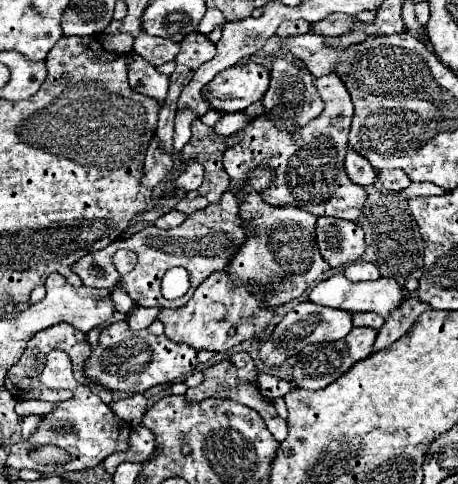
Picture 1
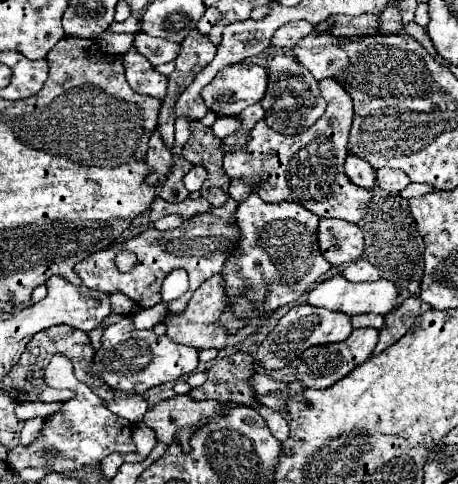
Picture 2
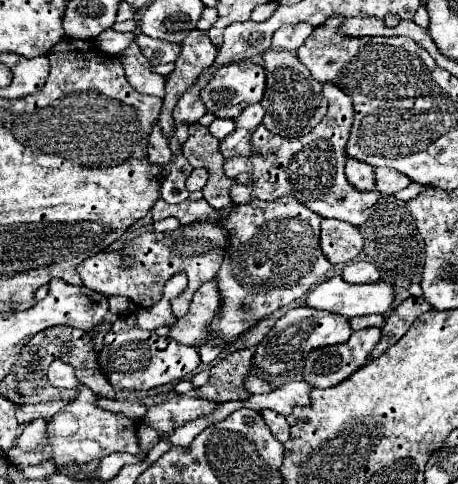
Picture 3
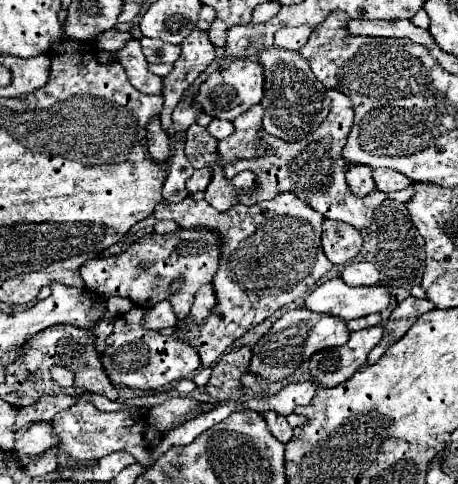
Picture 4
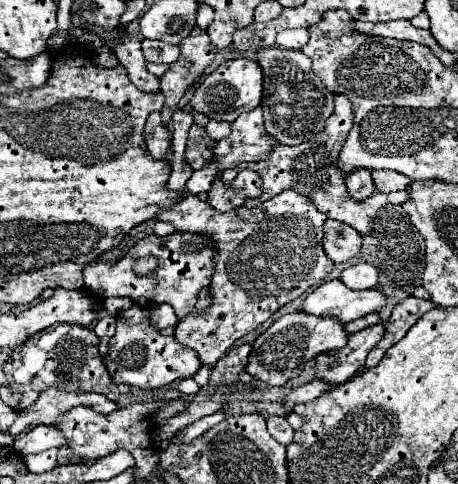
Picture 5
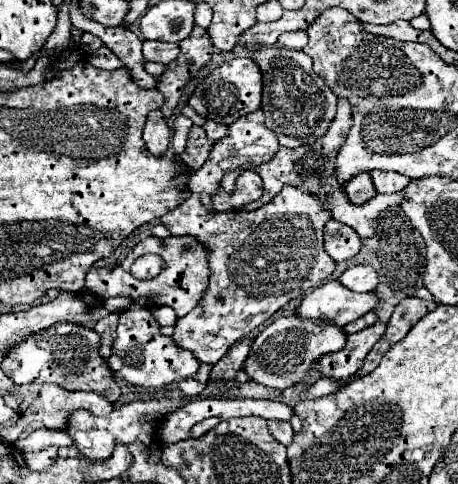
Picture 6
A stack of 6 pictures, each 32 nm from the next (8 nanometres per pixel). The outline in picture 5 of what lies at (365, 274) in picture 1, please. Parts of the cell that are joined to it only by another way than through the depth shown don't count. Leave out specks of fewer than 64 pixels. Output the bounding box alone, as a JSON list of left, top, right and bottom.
[340,264,378,290]

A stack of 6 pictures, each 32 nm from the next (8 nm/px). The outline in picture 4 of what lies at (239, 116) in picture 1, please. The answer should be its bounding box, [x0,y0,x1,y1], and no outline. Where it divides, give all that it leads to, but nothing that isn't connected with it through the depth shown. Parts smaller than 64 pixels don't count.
[208,120,234,140]

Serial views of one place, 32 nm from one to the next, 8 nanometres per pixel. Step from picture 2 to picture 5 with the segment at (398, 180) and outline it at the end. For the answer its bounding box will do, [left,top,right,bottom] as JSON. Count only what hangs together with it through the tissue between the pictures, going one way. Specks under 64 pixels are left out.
[372,170,412,192]

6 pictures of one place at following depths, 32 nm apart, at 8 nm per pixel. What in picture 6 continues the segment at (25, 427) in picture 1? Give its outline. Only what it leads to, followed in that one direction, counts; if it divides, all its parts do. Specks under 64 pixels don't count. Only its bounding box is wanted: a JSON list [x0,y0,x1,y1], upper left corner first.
[14,428,72,454]

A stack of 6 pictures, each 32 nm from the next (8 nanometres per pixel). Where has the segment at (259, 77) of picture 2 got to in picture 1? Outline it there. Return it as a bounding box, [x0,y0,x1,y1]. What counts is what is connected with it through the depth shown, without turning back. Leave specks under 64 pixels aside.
[206,64,270,112]

